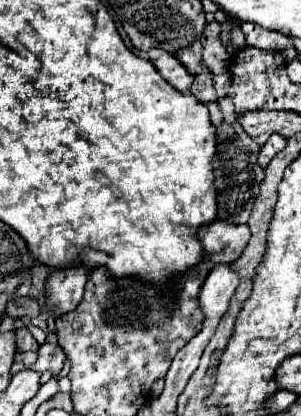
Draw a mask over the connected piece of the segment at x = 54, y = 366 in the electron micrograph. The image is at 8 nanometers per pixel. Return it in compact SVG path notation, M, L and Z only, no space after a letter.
M43 343L39 347L39 359L33 365L33 371L41 373L41 383L47 383L49 379L55 379L61 375L61 369L65 365L65 353L59 345Z

